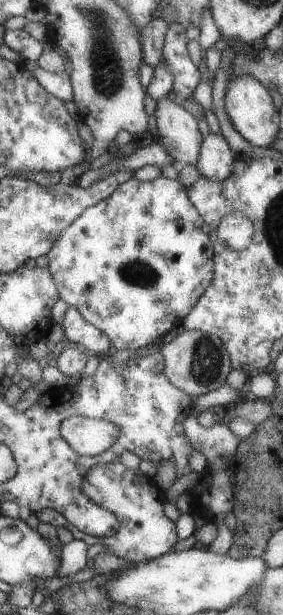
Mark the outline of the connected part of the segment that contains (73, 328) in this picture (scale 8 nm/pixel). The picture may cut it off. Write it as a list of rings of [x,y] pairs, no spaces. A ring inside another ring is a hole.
[[[69,305],[62,324],[70,341],[84,345],[98,356],[110,351],[114,345],[111,335],[90,323],[76,305]]]

